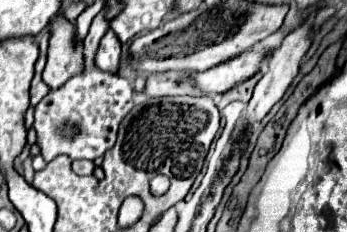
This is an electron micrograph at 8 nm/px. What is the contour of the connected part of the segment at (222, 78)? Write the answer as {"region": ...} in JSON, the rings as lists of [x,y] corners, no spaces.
{"region":[[[269,48],[249,50],[249,52],[239,54],[233,60],[227,60],[225,64],[219,64],[205,72],[197,72],[193,78],[195,78],[195,84],[205,94],[223,94],[231,90],[233,86],[253,78],[269,56],[271,56]]]}

